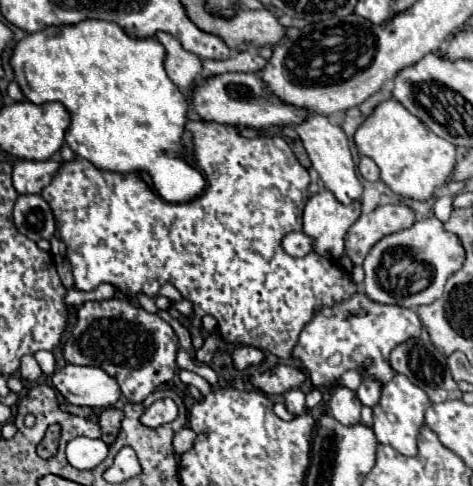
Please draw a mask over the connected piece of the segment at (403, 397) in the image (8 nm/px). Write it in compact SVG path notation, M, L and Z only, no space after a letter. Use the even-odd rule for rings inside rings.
M395 374L395 378L383 386L381 390L381 400L373 408L373 432L379 444L389 444L403 456L415 456L417 454L417 434L423 426L425 410L429 408L429 398L427 394L411 384L407 376Z

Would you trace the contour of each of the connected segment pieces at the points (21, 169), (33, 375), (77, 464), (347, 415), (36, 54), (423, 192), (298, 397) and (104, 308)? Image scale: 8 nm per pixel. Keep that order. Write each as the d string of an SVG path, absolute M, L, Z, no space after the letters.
M17 160L13 164L13 186L19 194L39 194L51 178L57 174L61 162L45 160L45 162L31 162L31 160Z
M23 356L19 374L21 374L27 382L37 382L37 380L43 376L43 372L41 372L41 368L39 368L39 364L37 364L37 360L35 360L33 356Z
M79 436L67 444L67 460L77 470L93 470L107 458L107 444L103 440L93 440Z
M333 388L331 400L329 400L329 412L343 426L353 426L359 422L361 402L357 400L355 392L347 388Z
M83 20L75 26L51 26L51 28L45 28L41 32L35 32L35 34L29 34L25 36L13 50L13 56L11 56L11 66L15 70L15 76L17 76L17 82L23 90L23 94L27 96L27 100L31 100L33 104L45 104L45 102L61 102L67 112L71 114L71 128L67 130L65 134L65 140L67 144L71 146L71 150L89 160L91 164L95 164L99 170L109 170L109 172L149 172L153 184L155 184L155 190L157 194L167 200L167 202L189 202L193 200L195 196L199 196L205 188L205 178L201 176L201 172L191 166L183 154L183 144L181 144L181 136L185 132L185 124L187 124L187 110L189 110L189 102L185 98L185 94L171 82L171 78L167 76L165 68L163 68L163 62L165 62L165 48L163 44L159 44L155 38L145 38L145 40L137 40L137 38L129 38L115 22L105 22L105 20Z
M381 102L375 112L355 134L359 154L369 156L381 170L381 180L399 196L413 200L429 200L435 192L447 186L457 162L457 148L445 138L433 134L417 116L401 102Z
M299 388L289 390L285 394L285 406L291 414L303 414L305 412L305 394Z
M111 298L103 302L85 302L75 310L75 328L65 342L63 354L69 364L103 368L117 378L129 402L141 404L155 388L175 376L177 350L177 336L165 320L143 308L137 310L127 298Z

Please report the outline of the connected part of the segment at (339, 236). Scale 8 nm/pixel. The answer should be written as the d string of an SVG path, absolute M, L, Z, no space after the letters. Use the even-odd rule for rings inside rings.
M329 190L311 196L303 210L303 234L313 238L313 250L337 262L343 256L343 236L359 218L361 204L339 204Z

